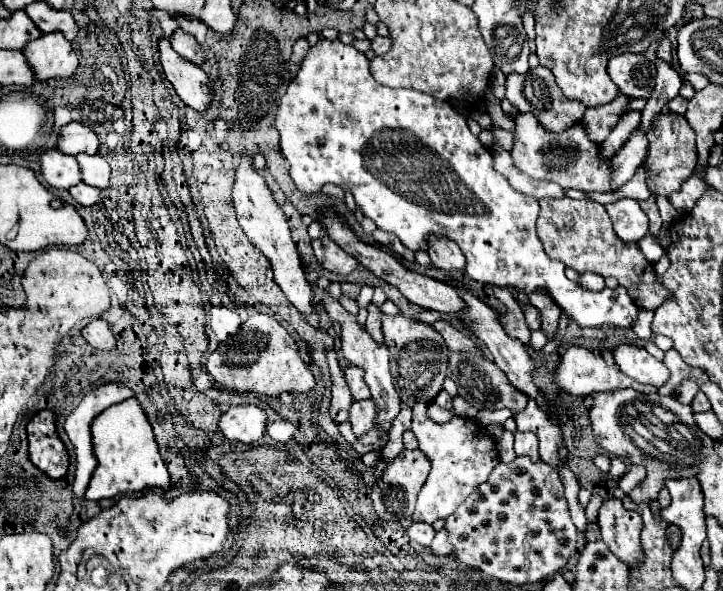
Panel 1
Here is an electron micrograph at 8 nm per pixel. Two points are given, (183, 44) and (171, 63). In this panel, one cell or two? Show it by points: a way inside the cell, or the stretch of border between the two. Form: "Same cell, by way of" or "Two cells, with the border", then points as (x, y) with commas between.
Two cells, with the border (168, 37), (174, 51), (178, 55), (184, 57), (186, 61), (190, 61), (190, 63), (204, 66)

